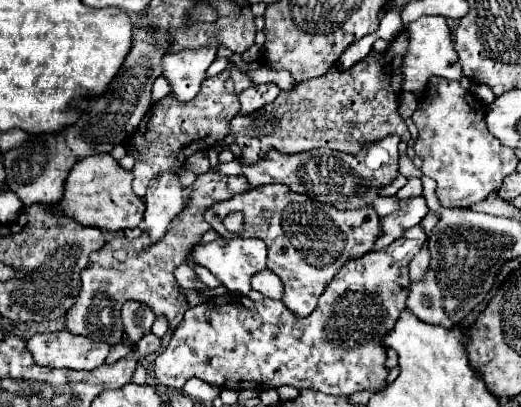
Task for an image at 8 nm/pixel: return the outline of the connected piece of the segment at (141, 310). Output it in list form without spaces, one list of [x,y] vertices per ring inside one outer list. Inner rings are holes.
[[[127,301],[121,309],[121,319],[125,325],[127,337],[135,345],[143,335],[147,335],[151,331],[155,315],[147,305],[137,303],[137,301]]]

